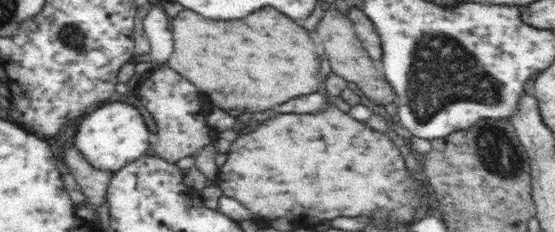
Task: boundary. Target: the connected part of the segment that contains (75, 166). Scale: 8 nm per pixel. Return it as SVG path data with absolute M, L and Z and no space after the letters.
M74 147L66 149L64 153L66 153L64 155L66 167L68 167L70 175L76 179L76 183L80 185L80 189L84 191L88 203L94 207L102 207L106 203L108 187L114 177L114 171L100 171L100 169L92 167L86 161L86 157Z

